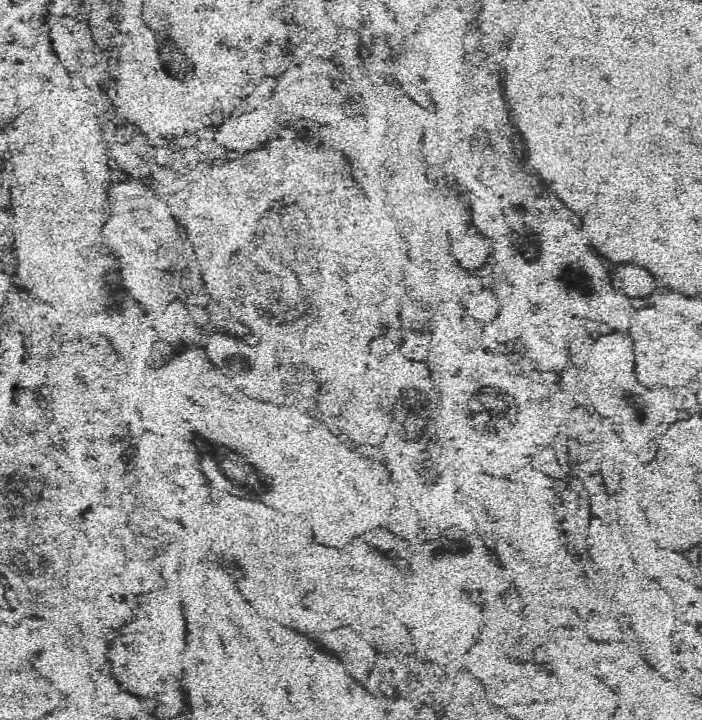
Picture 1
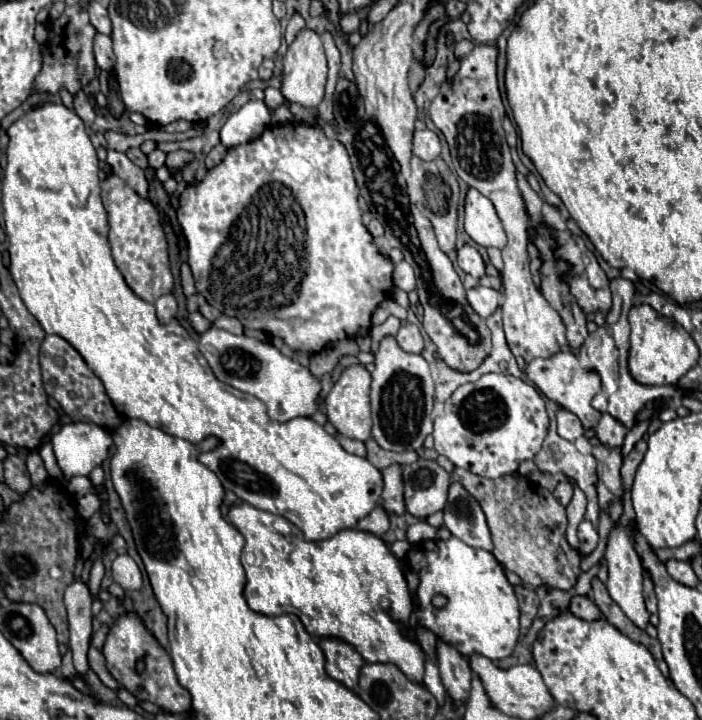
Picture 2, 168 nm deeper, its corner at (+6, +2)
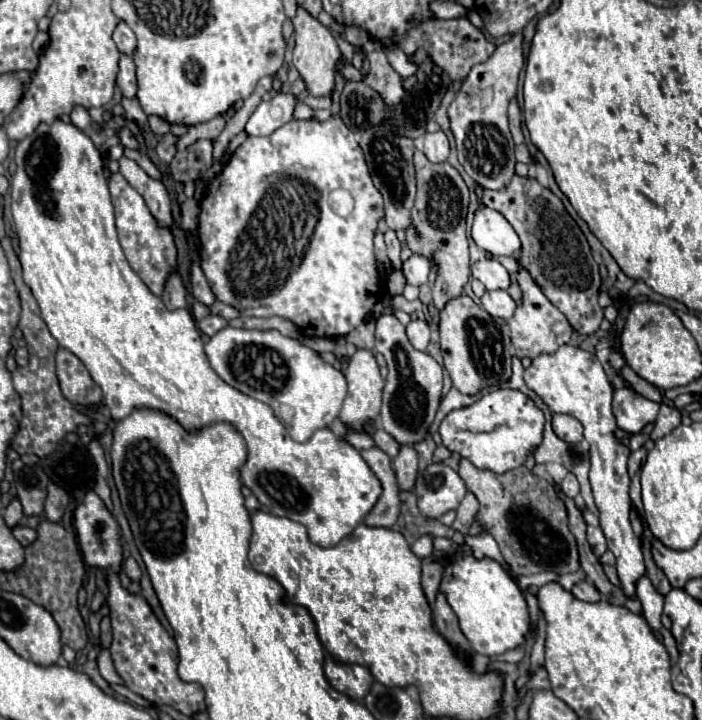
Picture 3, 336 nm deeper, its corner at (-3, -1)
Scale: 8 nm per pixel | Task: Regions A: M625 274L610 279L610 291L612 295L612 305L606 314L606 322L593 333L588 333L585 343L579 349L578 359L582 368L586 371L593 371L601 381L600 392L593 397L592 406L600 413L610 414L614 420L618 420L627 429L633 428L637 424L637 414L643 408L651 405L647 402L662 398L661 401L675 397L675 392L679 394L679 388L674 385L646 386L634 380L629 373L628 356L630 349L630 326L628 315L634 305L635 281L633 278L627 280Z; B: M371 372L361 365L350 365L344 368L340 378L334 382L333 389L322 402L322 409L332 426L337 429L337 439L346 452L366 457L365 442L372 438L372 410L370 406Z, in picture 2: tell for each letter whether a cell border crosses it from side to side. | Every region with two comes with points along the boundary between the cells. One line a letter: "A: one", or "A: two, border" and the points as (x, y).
A: one
B: two, border (337, 433), (339, 432), (364, 442)

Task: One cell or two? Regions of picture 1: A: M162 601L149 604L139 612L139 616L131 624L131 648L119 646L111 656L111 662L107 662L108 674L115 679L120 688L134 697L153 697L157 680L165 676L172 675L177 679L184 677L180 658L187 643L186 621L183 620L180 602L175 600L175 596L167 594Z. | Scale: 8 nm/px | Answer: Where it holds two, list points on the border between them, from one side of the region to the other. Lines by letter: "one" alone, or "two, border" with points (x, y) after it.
A: one

